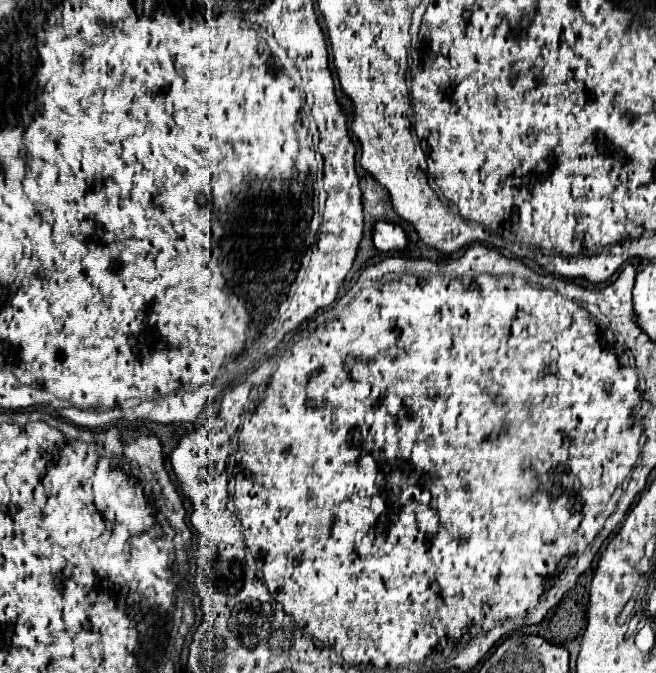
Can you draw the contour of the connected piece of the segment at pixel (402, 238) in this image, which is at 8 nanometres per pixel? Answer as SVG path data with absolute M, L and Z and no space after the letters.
M379 220L375 224L373 244L379 252L401 252L407 248L407 234L399 224Z

